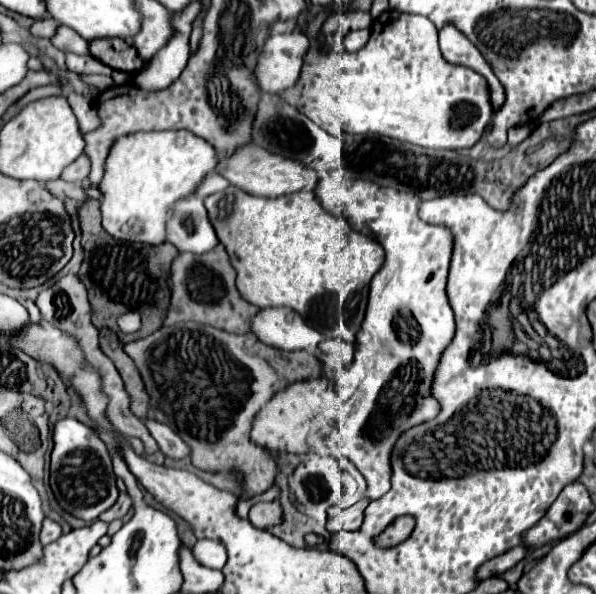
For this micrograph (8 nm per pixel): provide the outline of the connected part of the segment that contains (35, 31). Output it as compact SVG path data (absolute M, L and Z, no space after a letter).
M42 18L42 20L34 20L34 24L28 28L28 32L34 36L34 38L50 38L52 32L56 30L56 22L50 20L50 18Z

